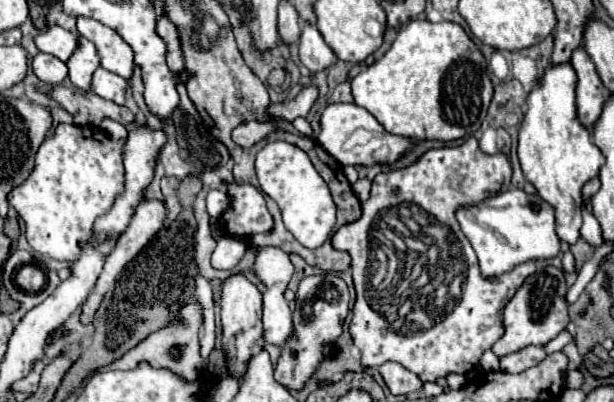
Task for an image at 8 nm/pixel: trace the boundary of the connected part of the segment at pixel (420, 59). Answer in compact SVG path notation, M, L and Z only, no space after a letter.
M410 20L400 28L390 50L372 66L362 70L352 80L354 102L366 108L390 134L410 136L414 140L458 140L472 136L484 122L490 100L492 82L488 78L488 64L482 50L470 40L460 24L442 20L438 24L428 20Z

